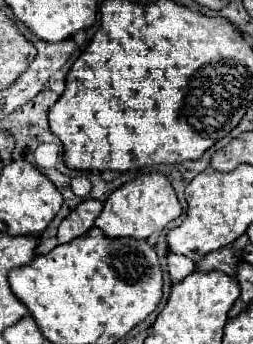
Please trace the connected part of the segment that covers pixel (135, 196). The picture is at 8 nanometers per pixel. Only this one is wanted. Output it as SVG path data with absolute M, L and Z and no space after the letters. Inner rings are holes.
M160 172L142 174L132 182L122 184L118 190L114 190L108 200L104 202L102 214L96 218L96 226L104 230L110 238L148 238L154 232L162 232L172 220L176 220L182 214L182 206L174 194L172 184L168 178Z

